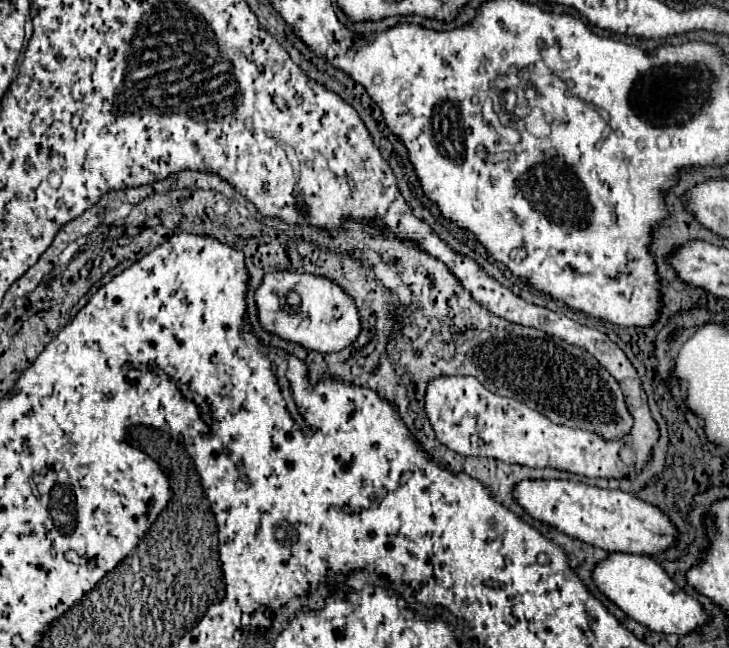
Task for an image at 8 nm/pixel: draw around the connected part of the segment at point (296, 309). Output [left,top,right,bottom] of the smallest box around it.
[256,272,362,352]

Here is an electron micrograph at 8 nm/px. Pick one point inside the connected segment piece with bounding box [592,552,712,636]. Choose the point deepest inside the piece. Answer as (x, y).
(640, 586)

